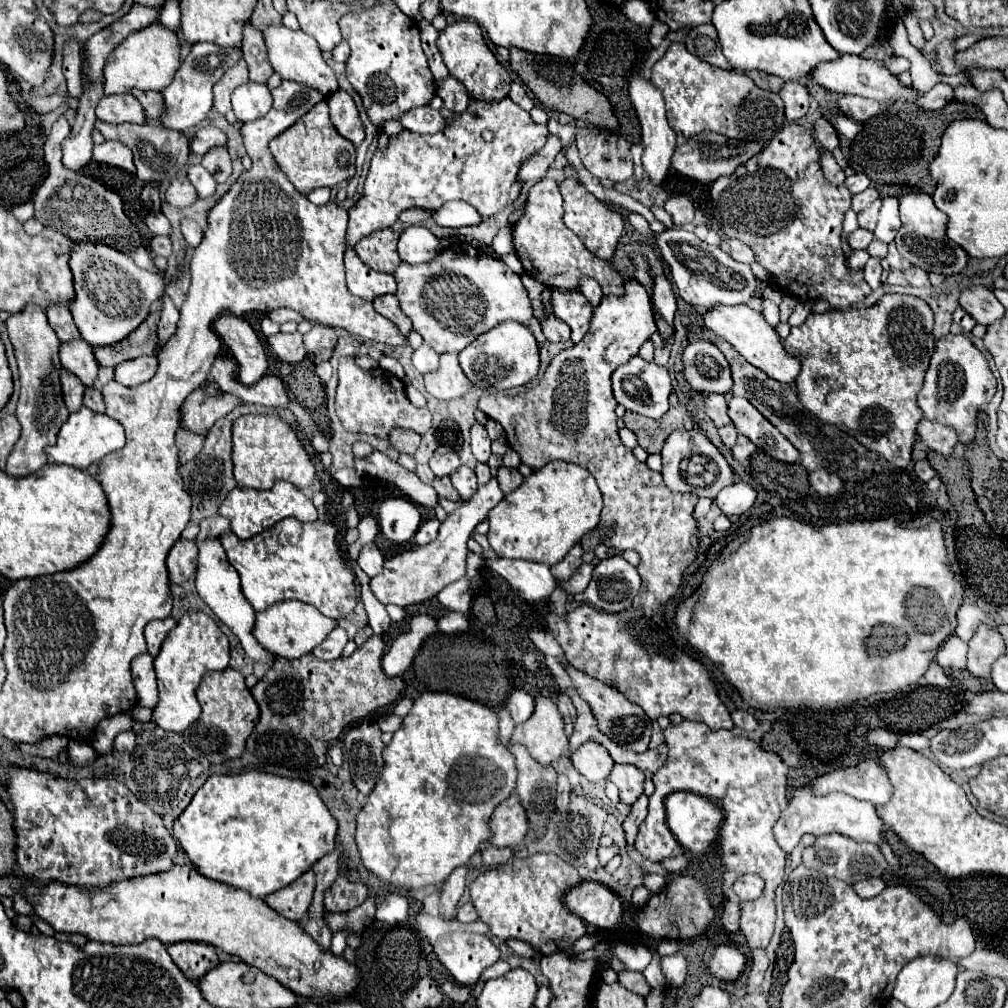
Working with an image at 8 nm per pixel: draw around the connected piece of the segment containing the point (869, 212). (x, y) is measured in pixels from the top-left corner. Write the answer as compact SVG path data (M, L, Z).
M880 200L878 202L874 202L870 208L866 208L866 212L862 212L862 214L858 214L858 224L862 226L862 228L866 228L866 230L874 230L874 226L876 226L876 218L878 218L878 210L880 210Z

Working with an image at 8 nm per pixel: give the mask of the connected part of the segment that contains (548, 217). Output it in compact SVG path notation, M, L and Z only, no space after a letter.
M542 178L536 182L526 200L526 214L514 224L514 248L516 256L520 258L524 272L532 276L534 280L542 282L548 288L558 290L578 290L578 278L590 276L598 280L604 294L622 294L624 288L624 276L620 276L610 262L604 262L596 256L592 256L586 246L580 242L578 236L562 222L562 194L558 190L558 184L550 178Z

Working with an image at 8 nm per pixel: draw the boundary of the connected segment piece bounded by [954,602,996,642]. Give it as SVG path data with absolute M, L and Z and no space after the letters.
M966 602L958 608L956 620L958 620L958 626L956 626L956 632L954 632L954 634L956 634L958 638L962 638L964 642L968 642L968 640L972 638L972 634L976 632L976 628L978 628L980 622L986 622L986 624L990 624L990 626L996 626L996 622L994 622L986 612L982 612L982 610L976 608L976 606L970 606L970 604L966 604Z

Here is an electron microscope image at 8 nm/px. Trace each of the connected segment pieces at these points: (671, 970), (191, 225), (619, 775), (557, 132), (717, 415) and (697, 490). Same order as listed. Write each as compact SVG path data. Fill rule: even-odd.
M682 954L662 958L662 974L666 978L666 986L680 988L686 980L686 958Z
M182 220L182 234L190 246L198 246L202 240L202 228L194 220Z
M616 764L614 770L608 776L610 782L616 784L616 788L620 790L620 802L632 806L644 790L644 774L628 764Z
M550 118L546 126L548 126L548 132L550 132L550 134L554 134L554 136L560 138L560 142L562 142L562 154L566 154L566 150L576 142L576 134L578 134L576 124L570 122L570 124L562 126L562 124L558 124L558 120Z
M708 394L708 396L704 396L704 406L706 406L706 414L716 424L716 428L730 424L730 416L726 414L726 398L724 396Z
M692 428L688 432L674 432L666 438L664 446L662 446L662 478L664 484L674 490L674 492L694 492L696 496L706 496L706 498L716 498L718 490L722 490L724 486L732 484L732 468L728 466L726 458L718 452L718 448L714 444L708 442L708 438ZM692 456L702 456L706 458L706 466L704 468L686 468L686 462L690 462Z

